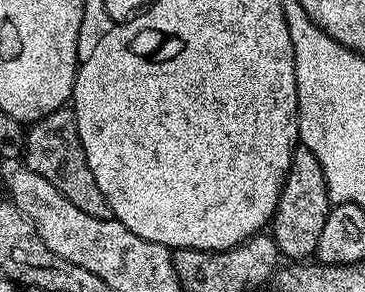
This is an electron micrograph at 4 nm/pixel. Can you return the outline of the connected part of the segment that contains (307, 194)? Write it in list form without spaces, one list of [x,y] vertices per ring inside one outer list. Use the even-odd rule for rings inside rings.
[[[301,144],[295,146],[286,182],[282,186],[278,207],[272,219],[272,237],[283,259],[306,260],[317,251],[320,234],[324,232],[324,220],[328,220],[331,205],[332,199],[326,189],[320,160],[308,147]]]

